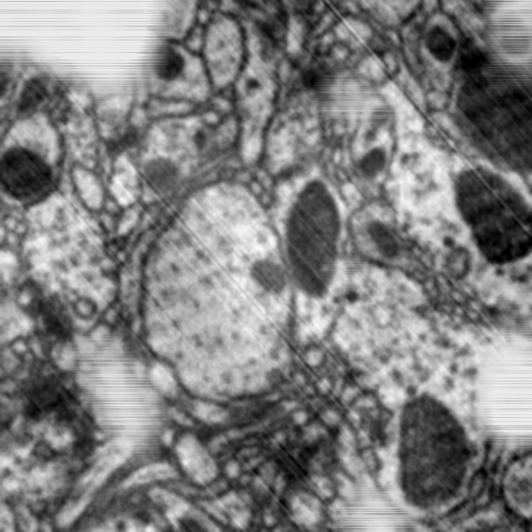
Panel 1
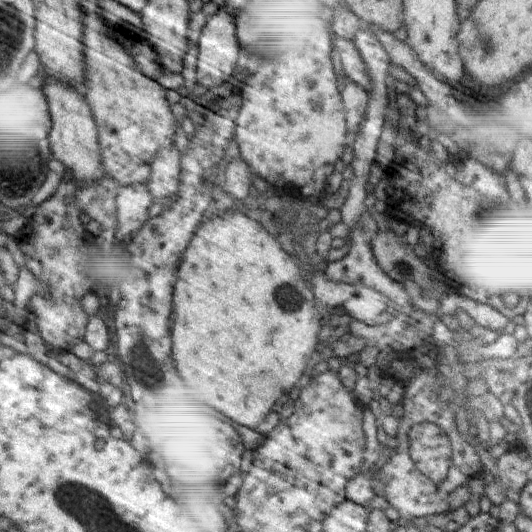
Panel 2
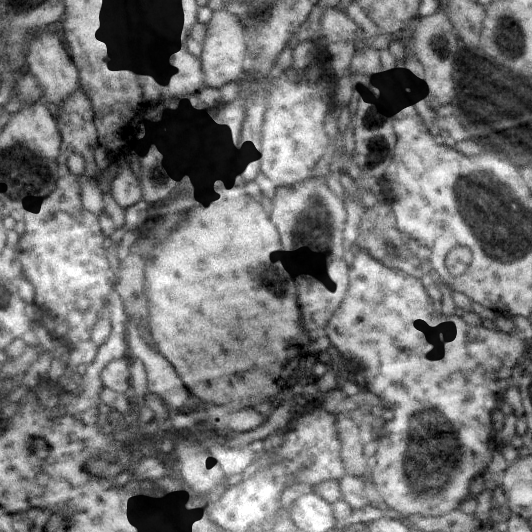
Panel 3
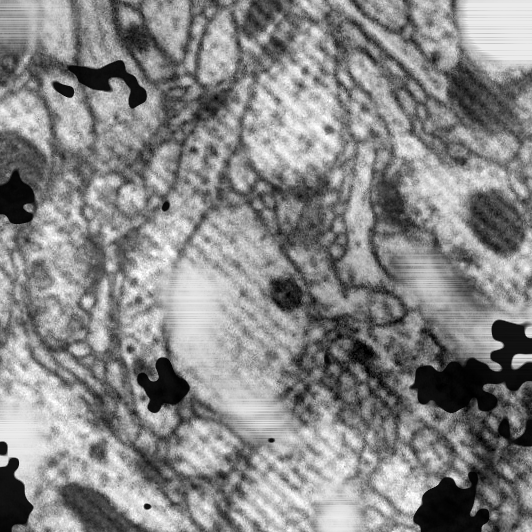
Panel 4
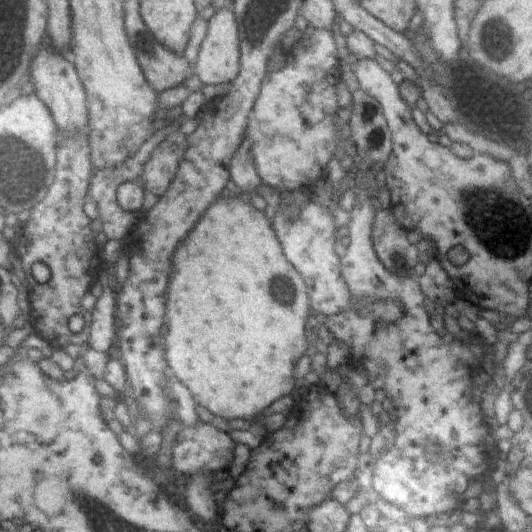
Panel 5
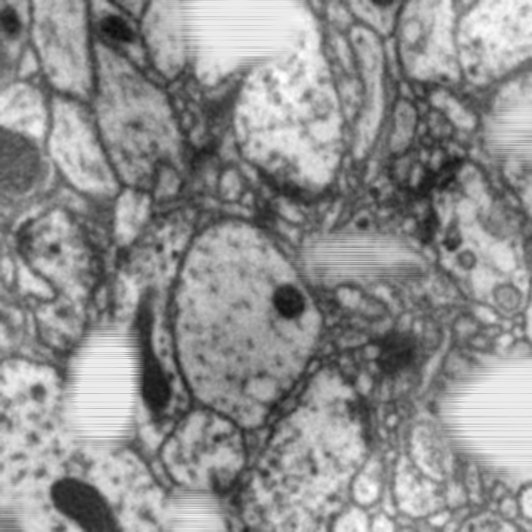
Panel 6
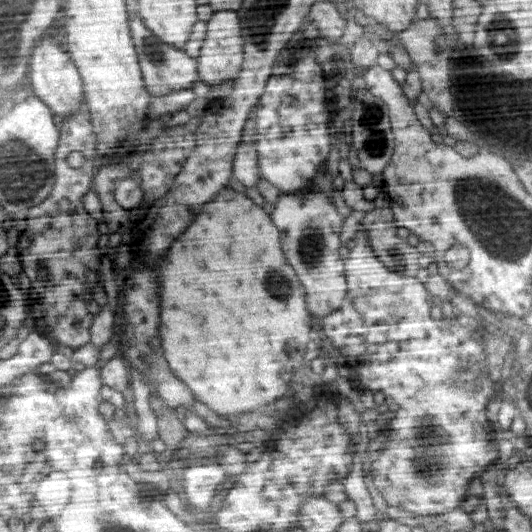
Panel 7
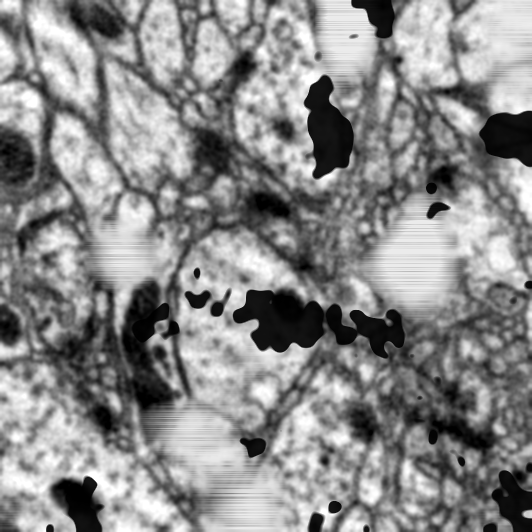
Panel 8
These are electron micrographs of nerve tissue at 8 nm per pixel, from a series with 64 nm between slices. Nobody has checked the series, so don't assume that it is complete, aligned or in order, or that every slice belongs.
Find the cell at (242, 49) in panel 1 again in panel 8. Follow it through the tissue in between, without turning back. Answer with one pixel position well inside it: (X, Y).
(214, 57)

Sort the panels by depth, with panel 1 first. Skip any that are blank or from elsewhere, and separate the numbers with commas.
1, 3, 7, 5, 4, 2, 6, 8

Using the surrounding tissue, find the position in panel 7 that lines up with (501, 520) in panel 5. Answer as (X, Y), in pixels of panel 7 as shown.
(501, 520)

